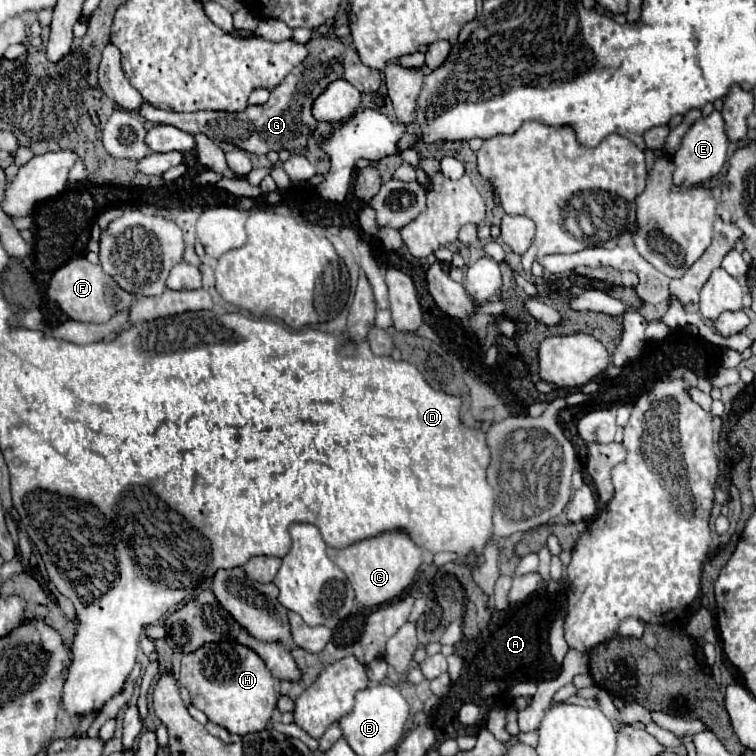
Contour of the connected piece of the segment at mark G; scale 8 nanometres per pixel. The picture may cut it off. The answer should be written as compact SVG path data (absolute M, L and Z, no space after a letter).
M314 37L306 43L310 55L296 67L284 83L276 85L270 91L270 99L262 105L246 107L240 113L228 113L228 111L194 111L194 113L178 113L178 111L168 111L168 109L158 109L152 107L150 103L140 105L140 115L152 123L164 123L164 125L174 125L190 135L204 133L210 139L216 141L226 141L232 143L248 153L256 155L266 155L268 151L298 151L306 147L306 139L310 131L316 127L316 119L312 117L312 103L314 99L328 87L330 81L334 79L346 79L352 83L358 91L376 91L382 83L380 73L376 69L364 67L360 61L358 53L354 47L346 47L340 39L328 39L328 37Z

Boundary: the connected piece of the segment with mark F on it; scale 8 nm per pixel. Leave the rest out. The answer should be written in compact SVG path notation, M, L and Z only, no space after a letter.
M86 257L70 259L52 273L50 283L46 287L46 297L48 301L56 303L70 319L84 323L106 323L112 315L116 315L118 309L128 311L136 301L136 295L124 291L110 275L102 271L100 265L90 263Z

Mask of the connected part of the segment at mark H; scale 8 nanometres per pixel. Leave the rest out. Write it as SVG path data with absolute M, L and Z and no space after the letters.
M206 643L204 647L184 655L180 683L188 689L196 709L206 713L212 723L238 735L262 731L278 701L276 679L260 655L240 643Z

